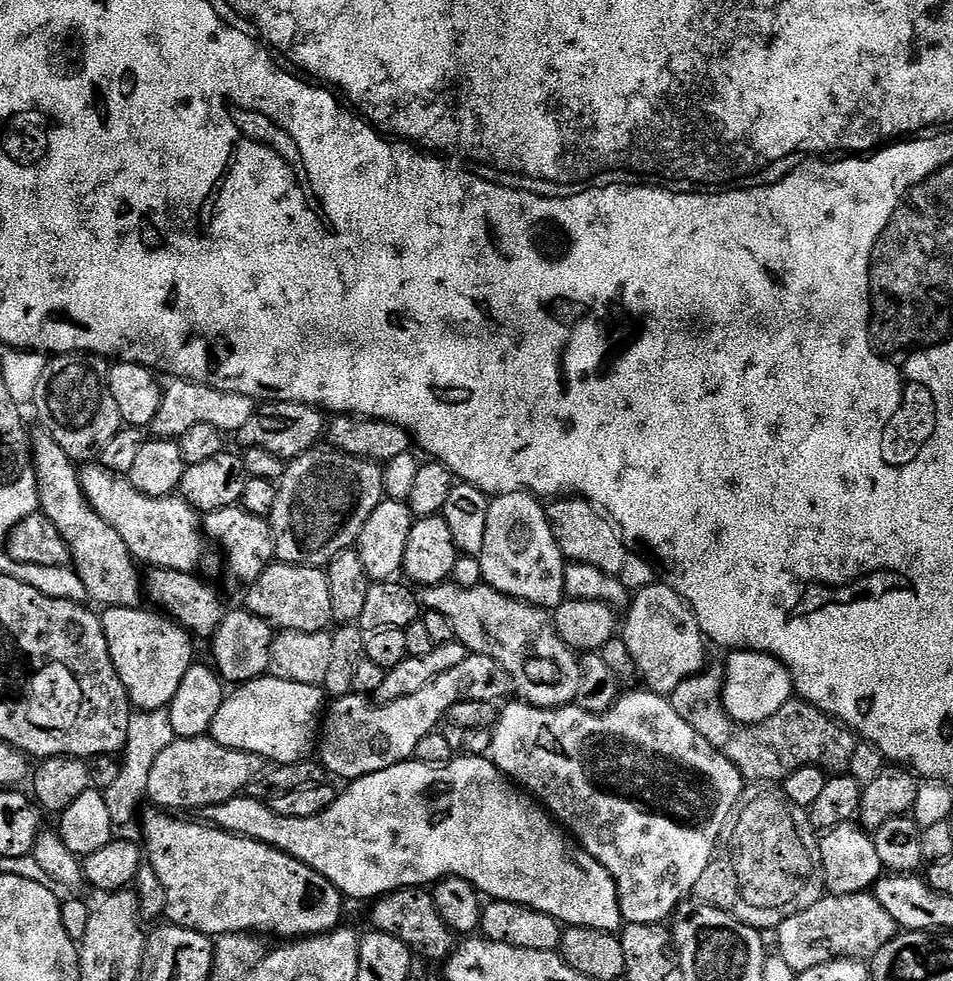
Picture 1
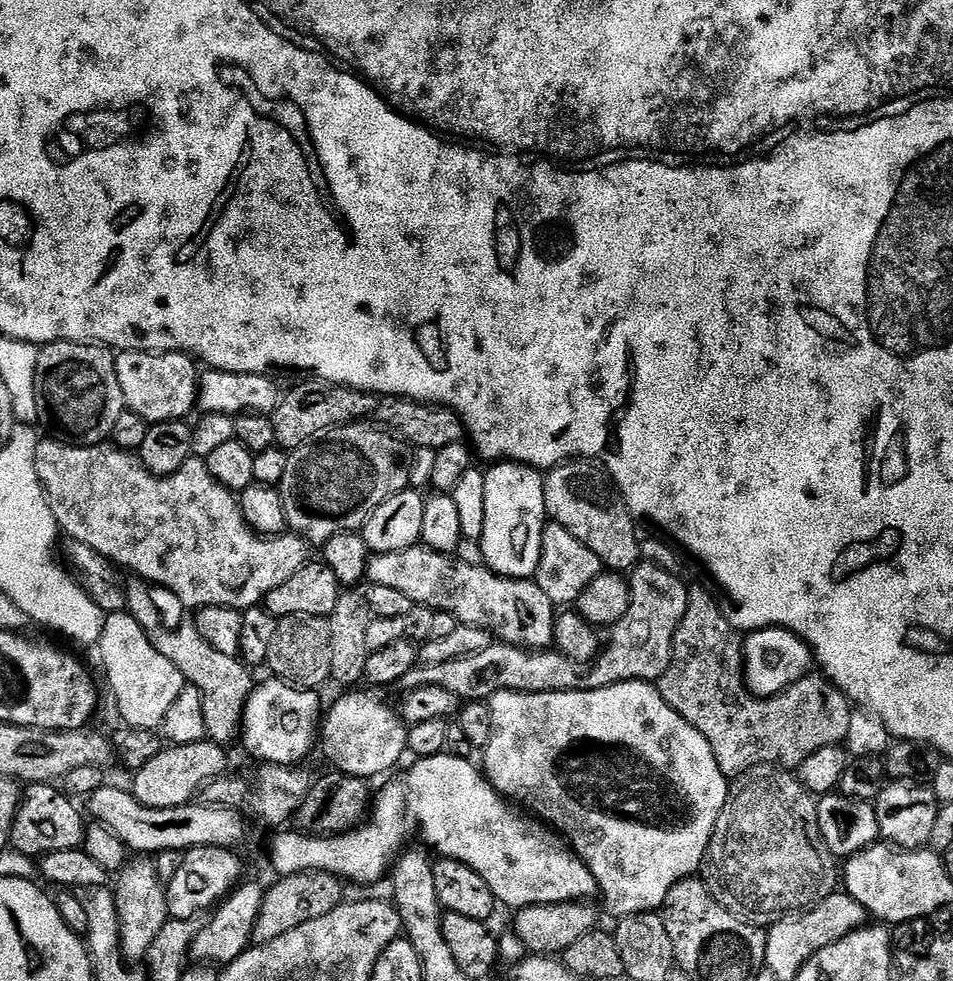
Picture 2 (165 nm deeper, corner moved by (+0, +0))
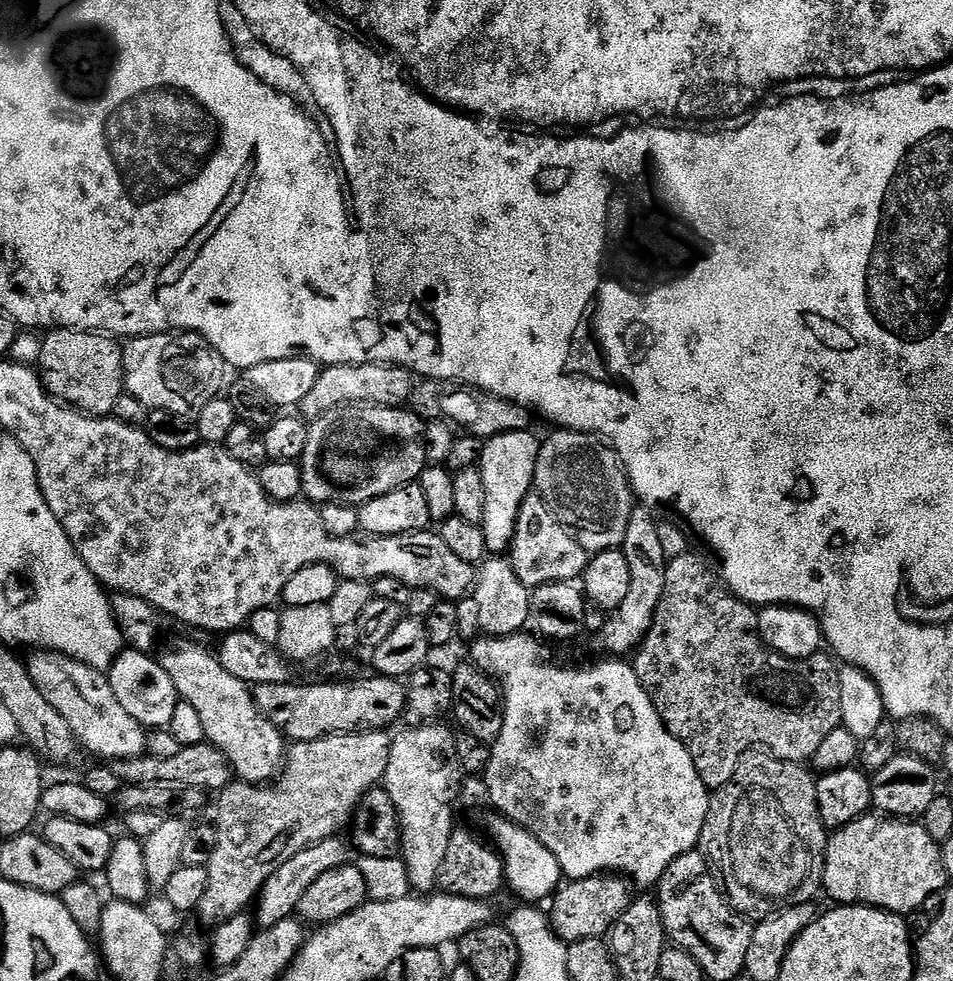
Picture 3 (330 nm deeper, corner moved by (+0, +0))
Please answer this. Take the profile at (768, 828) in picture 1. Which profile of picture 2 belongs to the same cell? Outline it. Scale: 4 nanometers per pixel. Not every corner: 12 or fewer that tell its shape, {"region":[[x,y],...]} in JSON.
{"region":[[752,768],[702,879],[774,925],[830,898],[838,860],[799,775]]}

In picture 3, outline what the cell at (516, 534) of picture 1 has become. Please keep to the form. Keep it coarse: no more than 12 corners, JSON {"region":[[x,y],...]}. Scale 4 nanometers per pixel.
{"region":[[507,432],[484,445],[489,553],[512,547],[536,483],[541,441]]}

